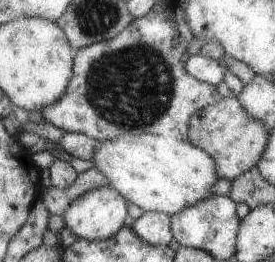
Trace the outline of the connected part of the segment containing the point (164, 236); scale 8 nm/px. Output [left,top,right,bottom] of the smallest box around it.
[128,211,171,246]

